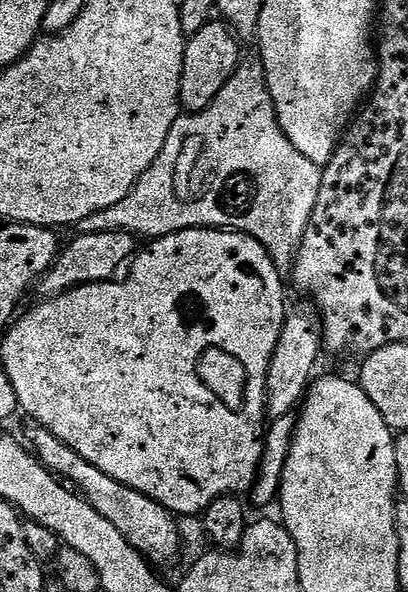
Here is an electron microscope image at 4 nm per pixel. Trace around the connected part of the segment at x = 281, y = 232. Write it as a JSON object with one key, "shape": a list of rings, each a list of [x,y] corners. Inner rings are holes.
{"shape":[[[248,58],[238,65],[232,78],[225,83],[224,90],[216,94],[214,101],[203,112],[179,115],[168,134],[168,142],[164,142],[164,150],[160,150],[156,162],[152,162],[152,166],[148,166],[146,173],[136,182],[128,198],[116,202],[116,206],[108,206],[108,210],[100,210],[84,218],[76,228],[79,233],[130,232],[136,238],[157,238],[189,228],[245,232],[256,238],[260,246],[264,246],[277,268],[286,270],[298,256],[304,230],[308,228],[312,210],[316,210],[316,194],[320,194],[321,181],[322,168],[308,162],[308,158],[304,158],[304,154],[300,154],[300,150],[288,142],[284,130],[278,125],[264,63],[256,58]],[[237,172],[254,179],[254,201],[247,212],[234,212],[229,216],[222,209],[222,191]]]}

